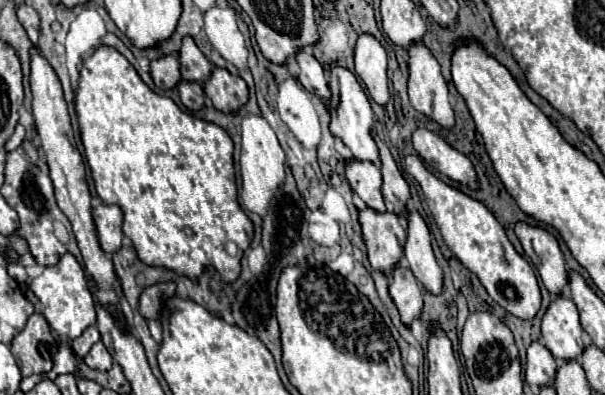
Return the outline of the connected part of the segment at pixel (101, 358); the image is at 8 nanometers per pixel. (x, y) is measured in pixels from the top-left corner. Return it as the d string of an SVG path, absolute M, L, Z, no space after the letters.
M101 341L91 347L91 351L87 353L87 357L85 357L83 361L85 361L87 367L99 369L99 371L107 371L107 369L111 369L111 365L113 365L111 355L109 355L109 351L105 349L105 345L103 345Z

